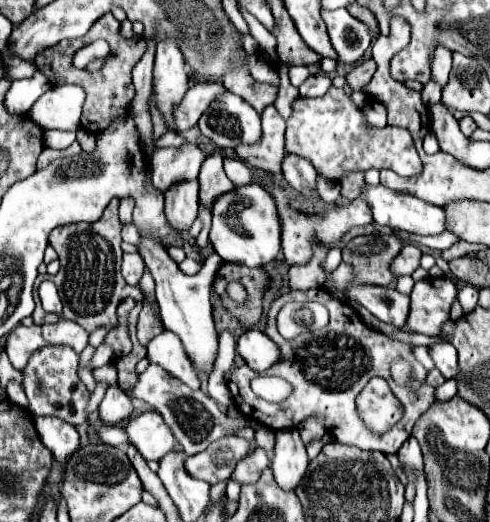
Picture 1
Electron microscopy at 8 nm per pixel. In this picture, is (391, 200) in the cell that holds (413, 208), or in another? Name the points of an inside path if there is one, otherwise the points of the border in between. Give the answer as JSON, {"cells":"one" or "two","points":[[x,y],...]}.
{"cells":"one","points":[[401,211]]}

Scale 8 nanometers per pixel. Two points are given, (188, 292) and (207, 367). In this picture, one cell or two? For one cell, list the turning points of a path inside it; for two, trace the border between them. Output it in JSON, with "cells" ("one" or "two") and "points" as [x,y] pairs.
{"cells":"one","points":[[196,330]]}

